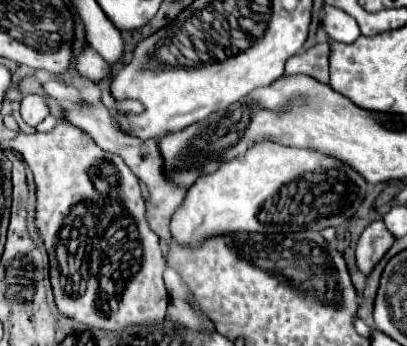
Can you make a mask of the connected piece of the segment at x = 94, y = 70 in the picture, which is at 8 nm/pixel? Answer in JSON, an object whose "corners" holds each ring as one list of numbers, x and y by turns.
{"corners":[[86,47,80,57,76,57,76,69,80,75,92,79,98,85,102,85,106,79,112,77,110,65,102,57,98,57,98,53,94,53,94,49,90,47]]}

